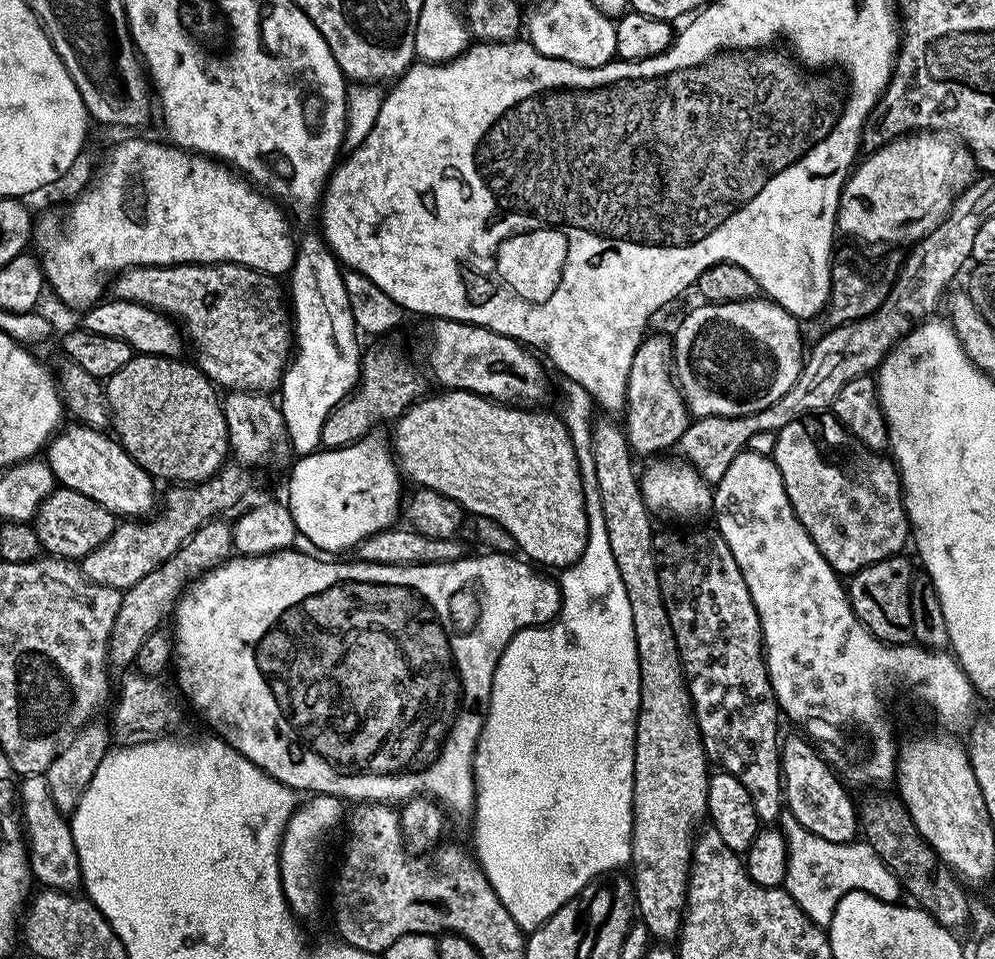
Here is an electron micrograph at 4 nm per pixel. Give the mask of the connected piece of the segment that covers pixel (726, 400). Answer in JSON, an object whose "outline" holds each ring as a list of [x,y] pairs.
{"outline":[[[767,298],[726,302],[725,304],[700,302],[697,305],[697,308],[681,322],[680,329],[677,330],[676,336],[674,335],[674,376],[678,381],[680,393],[684,395],[684,405],[687,406],[689,413],[693,417],[745,416],[746,414],[754,414],[758,410],[766,410],[766,406],[778,402],[778,398],[782,398],[782,394],[786,394],[786,390],[790,390],[790,386],[794,386],[794,382],[800,373],[800,365],[806,359],[806,344],[804,348],[803,342],[800,341],[801,321],[797,320],[795,316],[791,316],[782,306],[778,306]]]}

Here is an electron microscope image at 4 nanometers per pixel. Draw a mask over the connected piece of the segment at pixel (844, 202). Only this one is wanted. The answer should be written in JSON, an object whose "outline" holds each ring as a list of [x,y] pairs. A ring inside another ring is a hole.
{"outline":[[[916,130],[880,146],[873,156],[861,159],[844,181],[836,227],[861,240],[856,241],[861,245],[911,246],[944,221],[956,197],[977,175],[976,160],[959,140],[939,130]]]}

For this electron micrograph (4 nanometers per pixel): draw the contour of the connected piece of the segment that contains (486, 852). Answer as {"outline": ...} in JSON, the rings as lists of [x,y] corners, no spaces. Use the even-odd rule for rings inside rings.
{"outline":[[[590,464],[585,465],[581,471],[582,494],[584,495],[584,509],[588,519],[588,537],[586,546],[582,554],[577,558],[574,564],[569,564],[567,568],[559,573],[558,583],[560,586],[560,615],[553,620],[551,624],[541,624],[534,628],[524,628],[512,641],[504,648],[500,655],[498,666],[494,670],[492,679],[492,693],[488,703],[488,714],[484,717],[484,728],[480,731],[480,741],[476,743],[476,753],[472,763],[472,776],[476,780],[476,806],[474,809],[474,821],[476,820],[476,848],[474,855],[479,863],[481,870],[488,876],[489,882],[495,892],[502,894],[502,899],[506,910],[515,920],[526,922],[527,927],[535,930],[556,913],[570,898],[574,898],[585,888],[589,882],[603,877],[605,874],[615,873],[617,870],[629,863],[632,858],[632,787],[634,786],[634,742],[636,741],[636,719],[638,718],[638,706],[640,705],[640,667],[638,666],[638,650],[634,642],[634,618],[630,618],[630,598],[626,598],[626,586],[622,586],[622,574],[618,574],[618,562],[614,562],[614,553],[610,551],[610,534],[606,534],[606,517],[602,515],[602,494],[598,494],[596,486],[596,469]]]}

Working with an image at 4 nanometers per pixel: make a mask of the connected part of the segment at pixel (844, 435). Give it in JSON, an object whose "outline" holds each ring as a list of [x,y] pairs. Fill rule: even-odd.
{"outline":[[[813,414],[790,422],[776,433],[774,459],[798,522],[835,572],[851,574],[905,551],[910,525],[895,463],[853,440],[835,416]]]}

